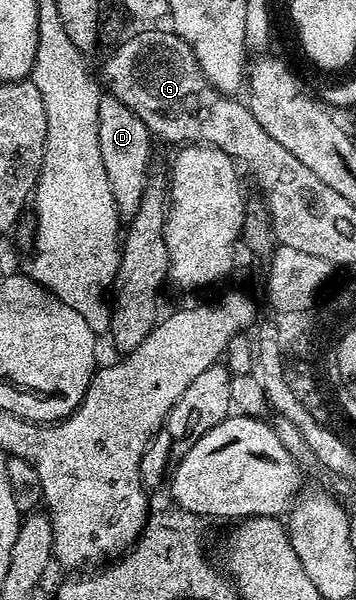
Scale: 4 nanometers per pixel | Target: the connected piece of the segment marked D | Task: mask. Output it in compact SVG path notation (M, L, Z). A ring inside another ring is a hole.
M108 92L101 96L99 154L103 154L103 170L107 170L107 182L111 182L117 214L122 218L136 214L147 187L145 174L149 170L149 140L151 141L151 133L148 127L125 104Z

